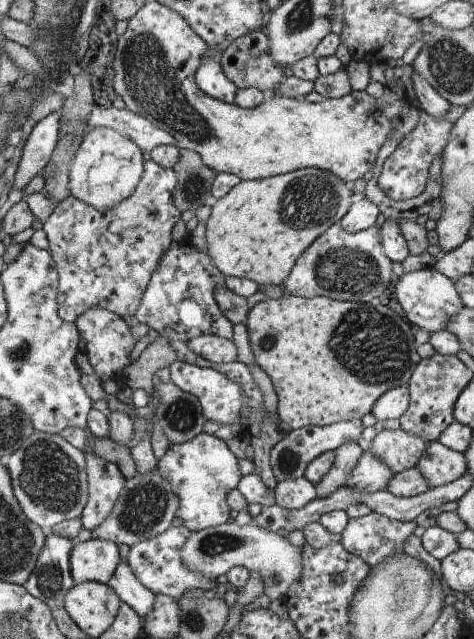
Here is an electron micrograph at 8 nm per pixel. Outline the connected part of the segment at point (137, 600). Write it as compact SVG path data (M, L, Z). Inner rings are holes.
M120 562L108 586L113 588L122 603L131 606L142 620L149 616L149 612L153 612L156 595L135 578L127 562Z

